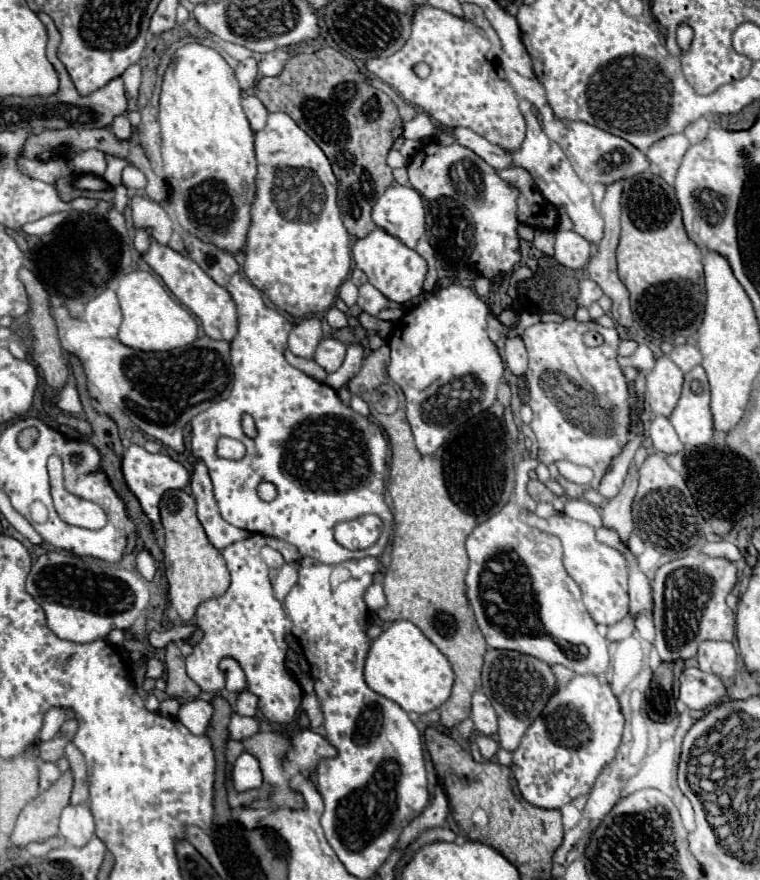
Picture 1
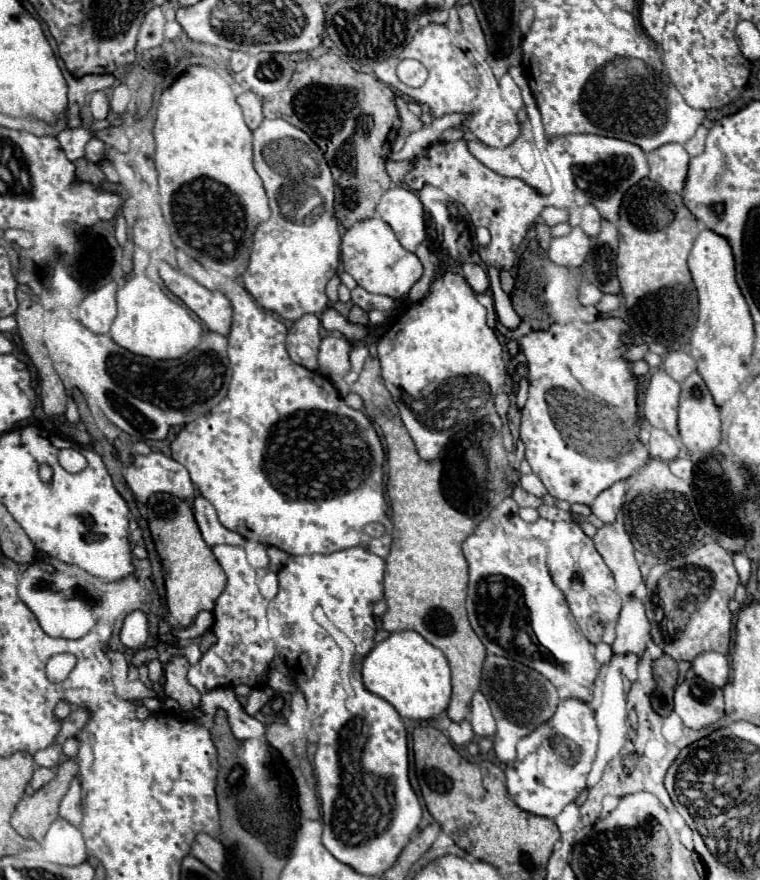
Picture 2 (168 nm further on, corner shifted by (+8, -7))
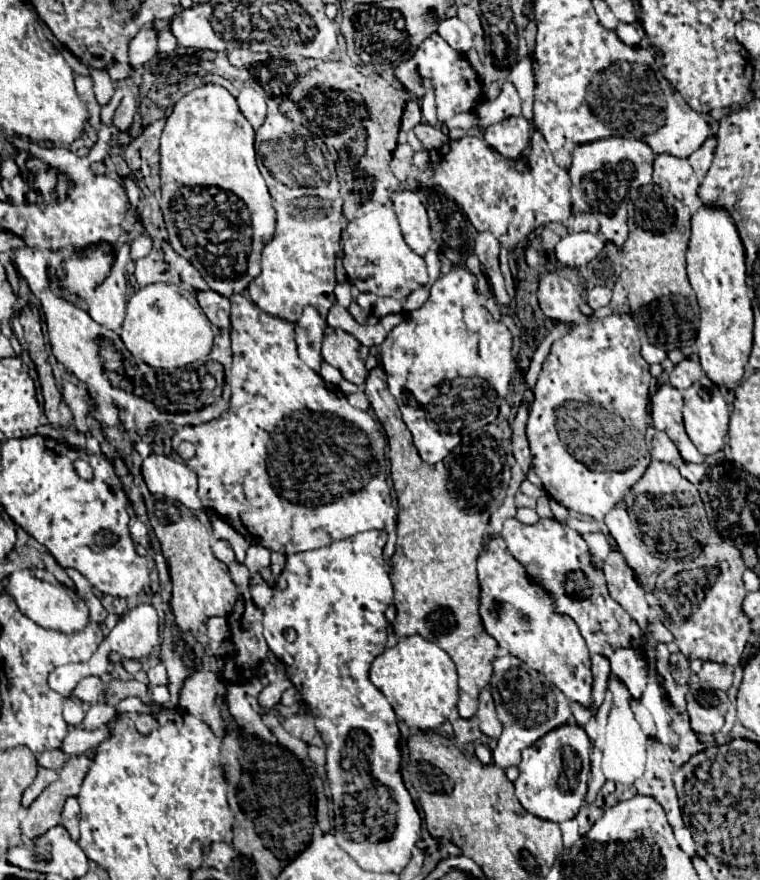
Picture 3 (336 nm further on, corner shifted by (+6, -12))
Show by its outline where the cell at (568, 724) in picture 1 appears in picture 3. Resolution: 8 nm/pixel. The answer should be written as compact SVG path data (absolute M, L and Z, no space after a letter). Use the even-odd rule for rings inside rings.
M565 723L561 729L553 729L553 733L547 733L541 737L541 741L535 741L529 749L523 751L521 763L519 763L519 777L515 779L515 797L519 805L533 813L533 817L561 823L567 819L573 819L581 807L583 791L585 791L585 775L589 767L589 741L583 735L583 731L573 725Z

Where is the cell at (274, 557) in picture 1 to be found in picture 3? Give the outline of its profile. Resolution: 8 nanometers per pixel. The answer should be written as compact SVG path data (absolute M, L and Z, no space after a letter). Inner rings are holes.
M249 545L245 565L251 569L265 569L269 567L269 551L263 545Z

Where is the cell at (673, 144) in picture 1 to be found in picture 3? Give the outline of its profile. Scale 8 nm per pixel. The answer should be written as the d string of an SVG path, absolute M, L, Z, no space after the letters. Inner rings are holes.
M657 155L653 161L653 181L669 189L675 197L679 197L687 207L699 201L699 185L701 177L693 171L687 159Z

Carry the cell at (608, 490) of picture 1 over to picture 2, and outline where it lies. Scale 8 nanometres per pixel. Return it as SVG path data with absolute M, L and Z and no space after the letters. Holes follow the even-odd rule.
M619 480L619 482L615 482L613 486L609 486L607 490L603 490L603 492L595 498L595 502L591 504L593 514L595 514L599 520L603 520L603 522L615 520L615 514L617 514L617 510L619 510L621 504L623 504L623 496L625 496L625 482Z

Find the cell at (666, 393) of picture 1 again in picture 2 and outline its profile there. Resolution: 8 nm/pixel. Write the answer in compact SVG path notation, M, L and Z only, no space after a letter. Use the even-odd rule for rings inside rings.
M657 370L651 374L645 388L643 416L645 420L661 430L667 430L677 438L677 404L679 404L679 384L667 376L667 372Z

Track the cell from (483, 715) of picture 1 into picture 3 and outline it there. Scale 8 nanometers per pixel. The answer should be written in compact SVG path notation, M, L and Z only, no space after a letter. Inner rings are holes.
M481 691L479 695L479 711L477 711L477 719L479 719L479 727L487 737L499 737L501 733L501 721L495 713L495 705L491 701L491 693L489 691Z

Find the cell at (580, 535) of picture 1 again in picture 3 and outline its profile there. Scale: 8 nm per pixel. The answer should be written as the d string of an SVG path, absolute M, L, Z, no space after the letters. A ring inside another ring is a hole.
M539 519L531 527L513 523L511 537L513 541L509 541L509 545L515 545L515 549L525 549L525 543L533 543L533 549L527 551L527 555L525 551L513 551L517 555L515 561L527 567L529 581L543 589L553 605L553 611L569 617L577 625L591 655L607 659L617 649L625 649L631 645L629 631L633 627L633 621L607 595L605 579L601 571L591 565L587 545L579 535L575 535L563 523L557 523L553 519Z

